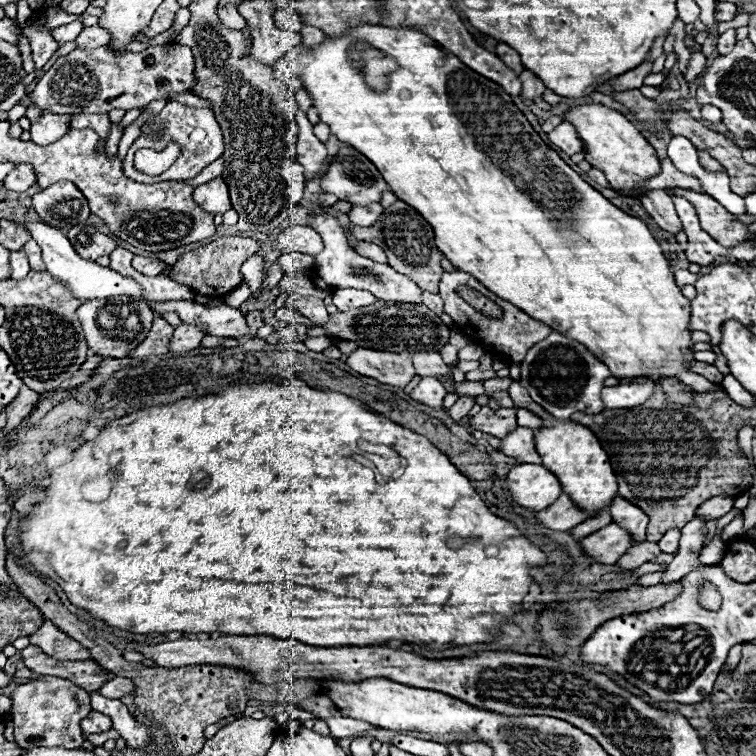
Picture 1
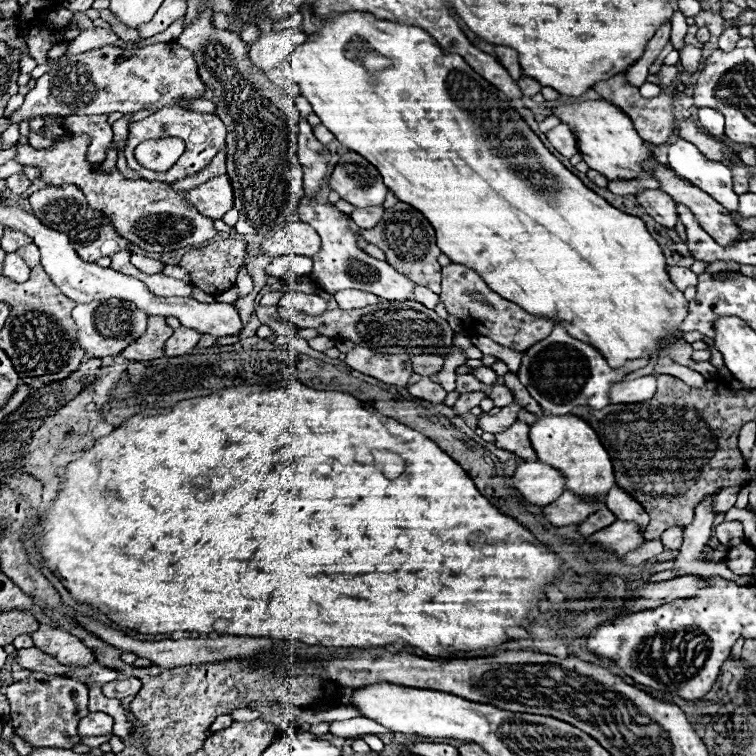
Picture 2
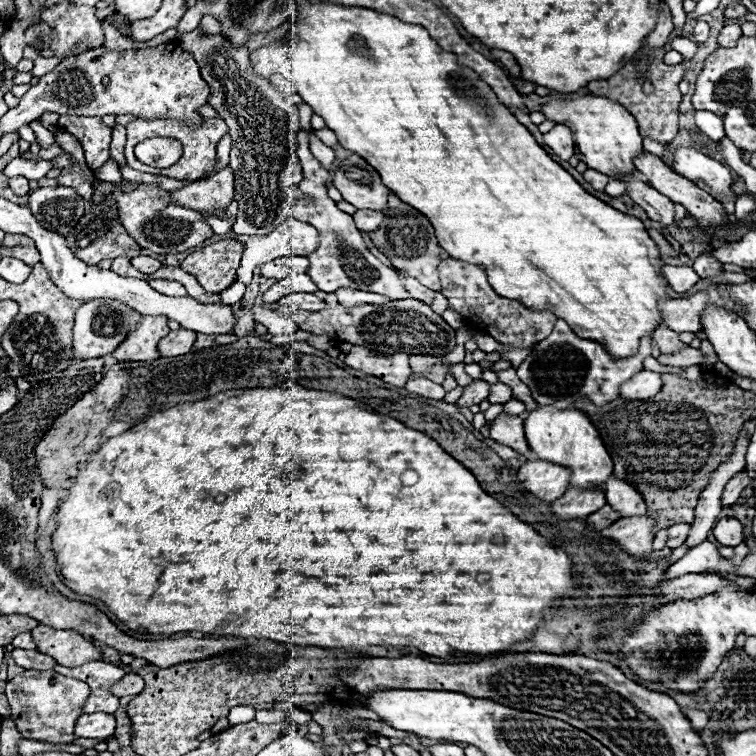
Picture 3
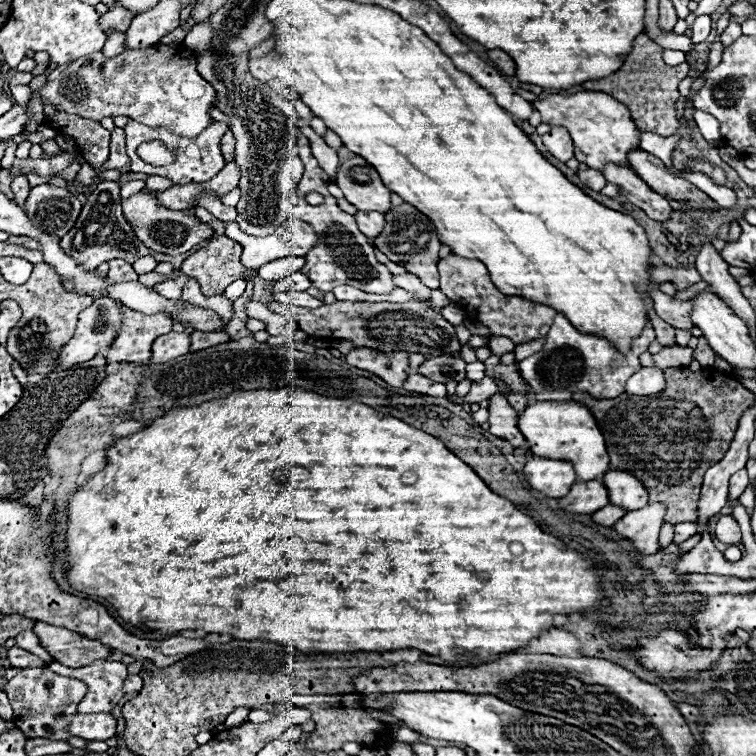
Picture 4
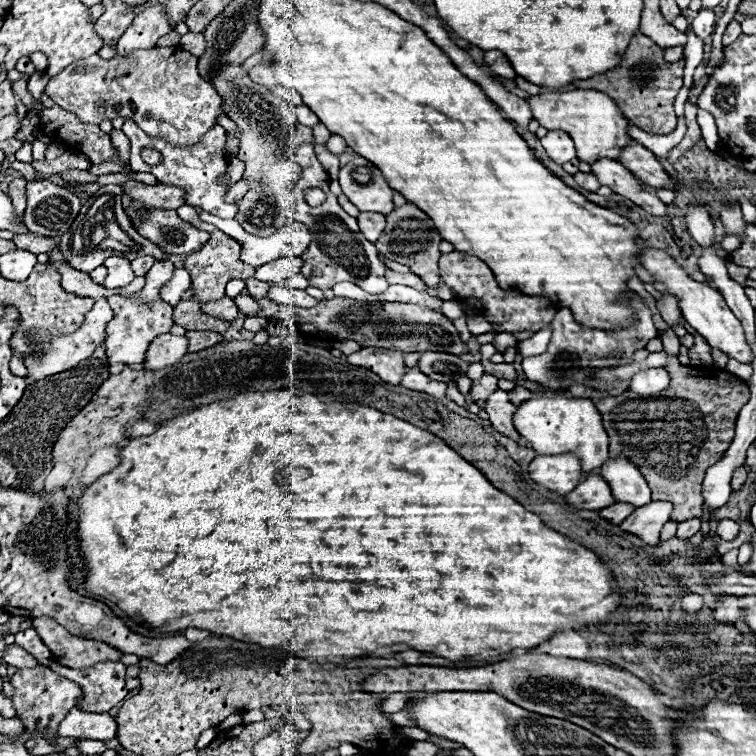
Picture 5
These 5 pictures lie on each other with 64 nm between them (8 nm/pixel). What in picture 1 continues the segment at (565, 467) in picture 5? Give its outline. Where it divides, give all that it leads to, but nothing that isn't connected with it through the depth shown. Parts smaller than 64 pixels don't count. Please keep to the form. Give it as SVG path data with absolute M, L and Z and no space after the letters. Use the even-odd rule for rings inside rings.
M516 464L510 470L506 482L512 498L520 506L532 508L536 512L550 506L562 494L562 484L542 464Z

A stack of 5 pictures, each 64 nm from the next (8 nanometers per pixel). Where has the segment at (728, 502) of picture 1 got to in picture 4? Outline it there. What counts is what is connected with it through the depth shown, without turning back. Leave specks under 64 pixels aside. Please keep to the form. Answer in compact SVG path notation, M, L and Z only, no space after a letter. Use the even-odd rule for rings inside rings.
M742 468L740 472L736 472L732 478L730 478L730 492L728 492L728 498L730 500L736 500L748 486L748 474L746 474L746 468Z

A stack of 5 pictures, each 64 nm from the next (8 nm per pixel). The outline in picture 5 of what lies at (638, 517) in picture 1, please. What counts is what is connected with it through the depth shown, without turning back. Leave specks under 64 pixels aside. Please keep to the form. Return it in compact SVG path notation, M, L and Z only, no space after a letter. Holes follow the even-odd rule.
M628 456L608 458L606 464L602 464L600 474L604 476L604 480L608 480L616 502L634 506L644 506L650 502L650 488L636 464L628 460Z

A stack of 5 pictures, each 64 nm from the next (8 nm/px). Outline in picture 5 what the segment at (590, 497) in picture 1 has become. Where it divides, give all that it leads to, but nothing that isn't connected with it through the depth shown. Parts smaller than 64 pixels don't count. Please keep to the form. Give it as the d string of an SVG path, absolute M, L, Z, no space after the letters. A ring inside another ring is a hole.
M534 392L534 398L524 400L514 416L514 428L530 442L538 454L574 452L582 462L584 476L600 468L608 458L608 436L602 426L602 416L588 398L566 398L558 392Z

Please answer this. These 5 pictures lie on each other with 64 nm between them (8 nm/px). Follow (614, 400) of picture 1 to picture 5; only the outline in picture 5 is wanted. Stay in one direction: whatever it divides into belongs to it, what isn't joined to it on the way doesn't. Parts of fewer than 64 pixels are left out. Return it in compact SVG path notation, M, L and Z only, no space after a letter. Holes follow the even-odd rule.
M650 368L642 370L632 378L630 390L642 396L652 396L666 390L670 384L670 374L664 368Z

